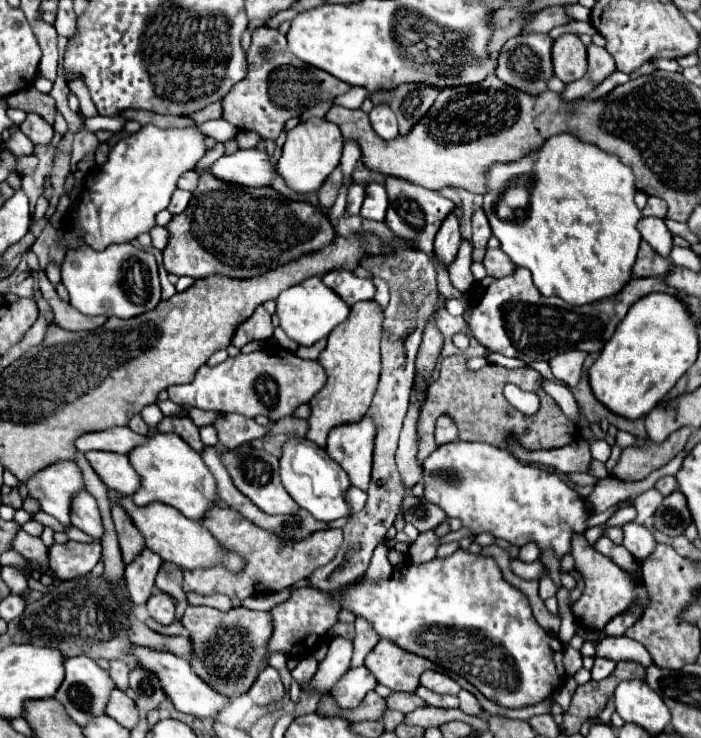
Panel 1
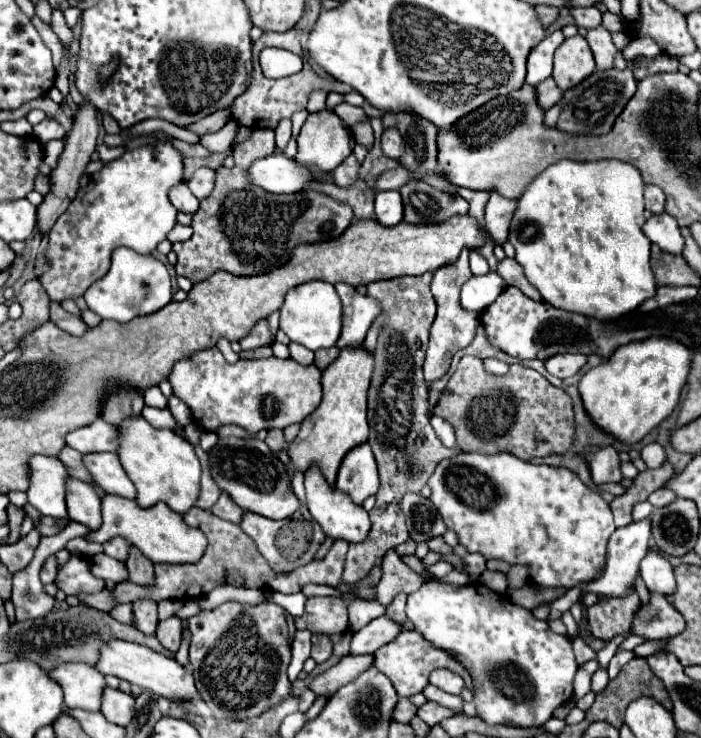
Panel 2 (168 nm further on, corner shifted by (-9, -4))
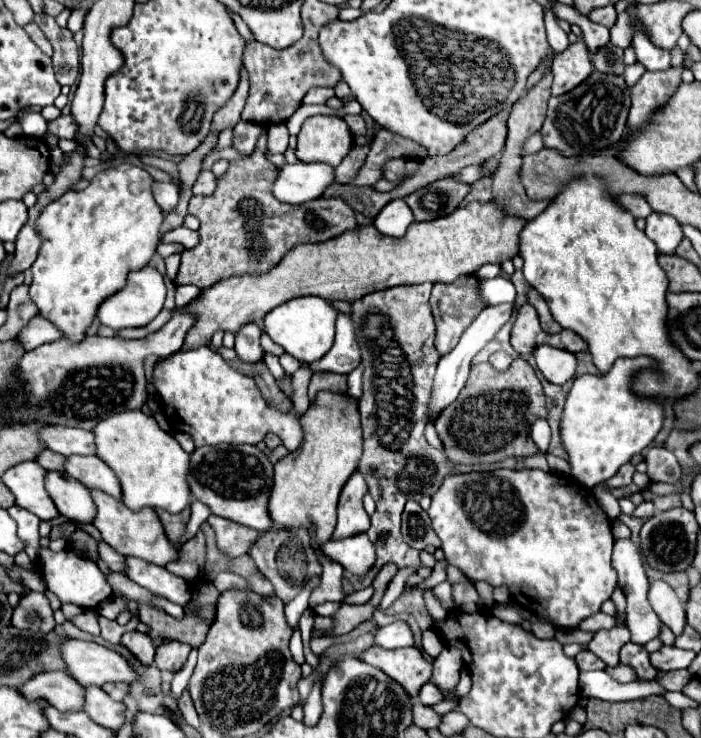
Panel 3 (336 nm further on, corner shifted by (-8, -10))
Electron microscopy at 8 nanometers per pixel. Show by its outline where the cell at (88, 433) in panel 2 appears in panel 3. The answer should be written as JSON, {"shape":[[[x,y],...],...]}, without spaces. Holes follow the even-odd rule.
{"shape":[[[47,426],[39,432],[49,450],[63,456],[71,454],[97,454],[95,434],[91,430],[79,430],[71,426]]]}

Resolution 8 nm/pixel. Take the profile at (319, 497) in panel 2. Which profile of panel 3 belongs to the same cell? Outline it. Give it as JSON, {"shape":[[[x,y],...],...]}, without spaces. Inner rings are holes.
{"shape":[[[355,534],[355,536],[347,536],[343,540],[327,540],[321,550],[333,558],[335,562],[339,562],[343,568],[347,568],[349,572],[361,576],[365,574],[373,564],[375,564],[375,548],[371,544],[371,540],[367,540],[367,534]]]}

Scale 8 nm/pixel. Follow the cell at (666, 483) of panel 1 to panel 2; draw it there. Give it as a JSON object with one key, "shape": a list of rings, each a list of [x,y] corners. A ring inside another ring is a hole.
{"shape":[[[660,488],[660,490],[656,490],[656,492],[652,492],[652,494],[648,496],[648,502],[650,502],[654,508],[662,508],[662,506],[670,504],[674,498],[676,498],[676,494],[672,494],[672,490]]]}

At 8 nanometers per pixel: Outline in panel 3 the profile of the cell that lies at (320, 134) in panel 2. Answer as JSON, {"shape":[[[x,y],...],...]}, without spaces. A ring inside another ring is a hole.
{"shape":[[[311,116],[297,136],[297,158],[301,162],[323,162],[333,168],[353,148],[353,134],[339,116]]]}

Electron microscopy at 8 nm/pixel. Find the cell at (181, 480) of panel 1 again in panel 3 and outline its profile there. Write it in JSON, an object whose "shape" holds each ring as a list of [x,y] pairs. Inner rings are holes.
{"shape":[[[141,410],[119,412],[101,420],[93,428],[93,434],[97,456],[117,474],[123,490],[123,504],[127,508],[141,510],[143,506],[151,506],[179,514],[191,504],[191,490],[187,488],[189,454],[175,438],[159,428],[155,418],[143,414]]]}

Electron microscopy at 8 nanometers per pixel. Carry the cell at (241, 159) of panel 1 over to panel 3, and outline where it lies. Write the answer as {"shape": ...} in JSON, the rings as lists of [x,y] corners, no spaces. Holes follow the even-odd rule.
{"shape":[[[285,164],[279,168],[279,176],[271,186],[271,192],[279,202],[303,204],[319,198],[323,190],[335,182],[333,168],[329,164]]]}

